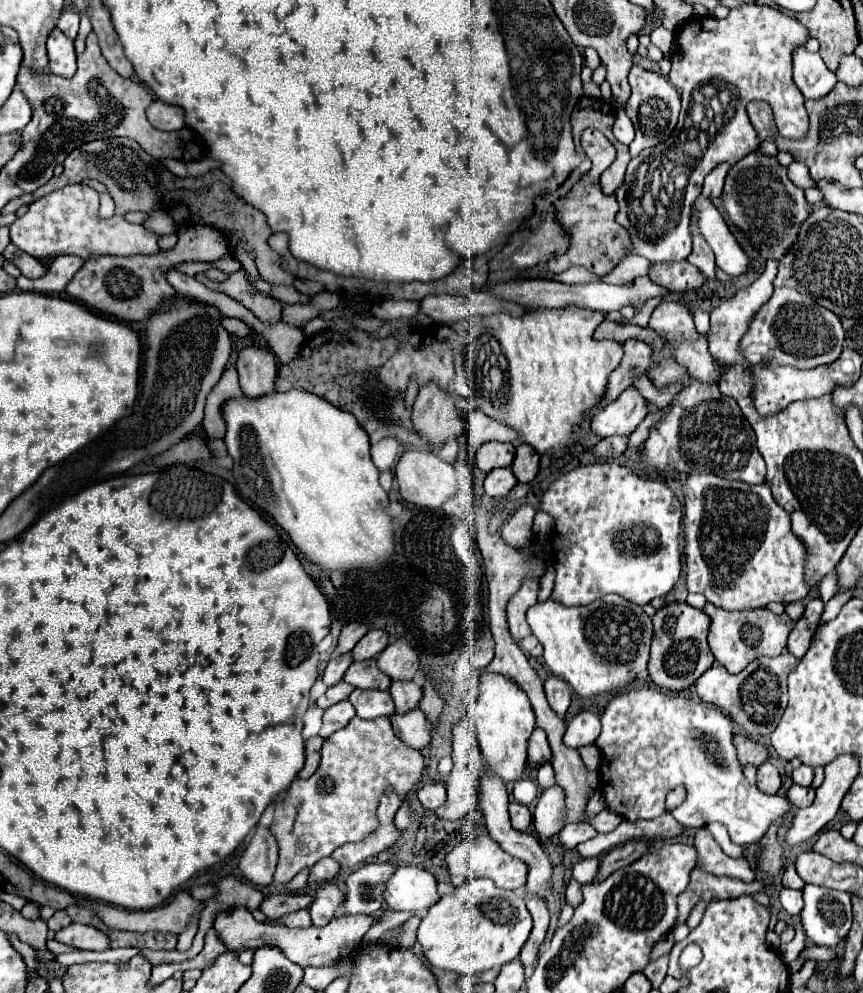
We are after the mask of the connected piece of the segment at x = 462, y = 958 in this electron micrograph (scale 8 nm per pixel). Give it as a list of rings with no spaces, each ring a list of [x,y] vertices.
[[[488,878],[466,880],[454,894],[442,896],[422,918],[418,942],[428,962],[456,974],[480,974],[512,962],[532,930],[532,916],[518,892],[496,888]]]

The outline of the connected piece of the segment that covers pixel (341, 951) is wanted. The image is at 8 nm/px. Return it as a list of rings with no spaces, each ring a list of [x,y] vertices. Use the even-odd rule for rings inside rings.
[[[232,908],[228,912],[218,914],[214,922],[214,930],[218,938],[224,942],[224,946],[230,952],[242,952],[242,950],[256,950],[262,946],[278,946],[292,962],[298,966],[330,966],[330,962],[336,962],[344,956],[350,956],[362,942],[362,934],[368,932],[372,926],[372,916],[338,916],[324,928],[288,928],[280,924],[260,924],[252,918],[248,908]]]

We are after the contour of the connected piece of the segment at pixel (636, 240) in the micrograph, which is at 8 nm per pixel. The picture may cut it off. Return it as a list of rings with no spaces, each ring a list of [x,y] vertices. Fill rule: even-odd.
[[[744,4],[732,8],[724,20],[712,20],[712,30],[700,26],[700,20],[688,18],[684,26],[676,30],[678,54],[672,56],[672,70],[668,74],[670,82],[676,86],[682,98],[680,120],[672,136],[650,150],[644,150],[638,158],[630,160],[626,180],[616,190],[616,200],[620,212],[616,220],[630,232],[632,254],[640,254],[650,262],[678,262],[686,260],[692,250],[692,234],[688,228],[690,208],[702,192],[704,176],[720,162],[738,162],[742,156],[758,148],[758,134],[750,124],[746,114],[746,104],[750,100],[766,100],[775,112],[775,124],[782,137],[802,139],[808,130],[808,112],[804,108],[804,98],[800,100],[800,90],[792,82],[792,50],[808,40],[808,30],[794,18],[784,16],[782,12],[770,6]],[[682,172],[688,172],[684,194],[674,194],[674,180]]]

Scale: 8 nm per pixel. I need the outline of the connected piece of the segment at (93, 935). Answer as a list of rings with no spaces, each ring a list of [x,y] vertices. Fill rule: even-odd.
[[[70,924],[66,928],[60,928],[54,936],[62,944],[72,944],[80,950],[106,950],[110,946],[108,936],[92,926],[86,924]]]

